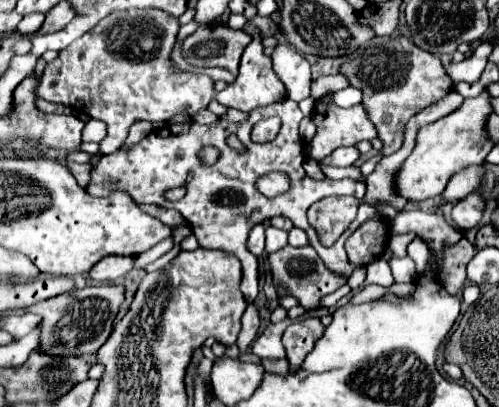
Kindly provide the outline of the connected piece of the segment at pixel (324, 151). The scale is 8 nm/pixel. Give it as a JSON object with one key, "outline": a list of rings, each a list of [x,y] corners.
{"outline":[[[324,97],[320,103],[316,103],[314,123],[318,129],[310,141],[310,157],[316,161],[322,161],[338,147],[376,137],[376,129],[372,123],[368,123],[362,105],[340,109]]]}

